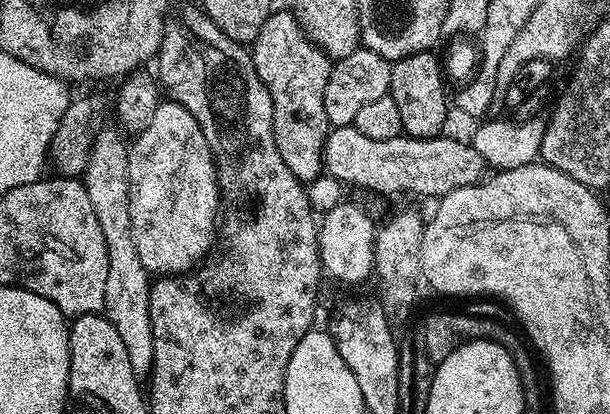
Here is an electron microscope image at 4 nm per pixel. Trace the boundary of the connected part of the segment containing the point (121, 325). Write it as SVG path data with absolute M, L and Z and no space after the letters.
M118 130L102 131L94 136L87 168L81 176L89 193L89 201L93 204L93 213L97 213L101 233L105 233L105 249L109 249L109 277L105 277L102 314L106 315L113 329L117 329L125 344L129 352L129 365L133 365L136 375L143 377L153 365L153 325L149 317L152 280L141 265L141 257L137 257L137 245L133 245L133 233L129 225L128 146L123 143L124 136Z

